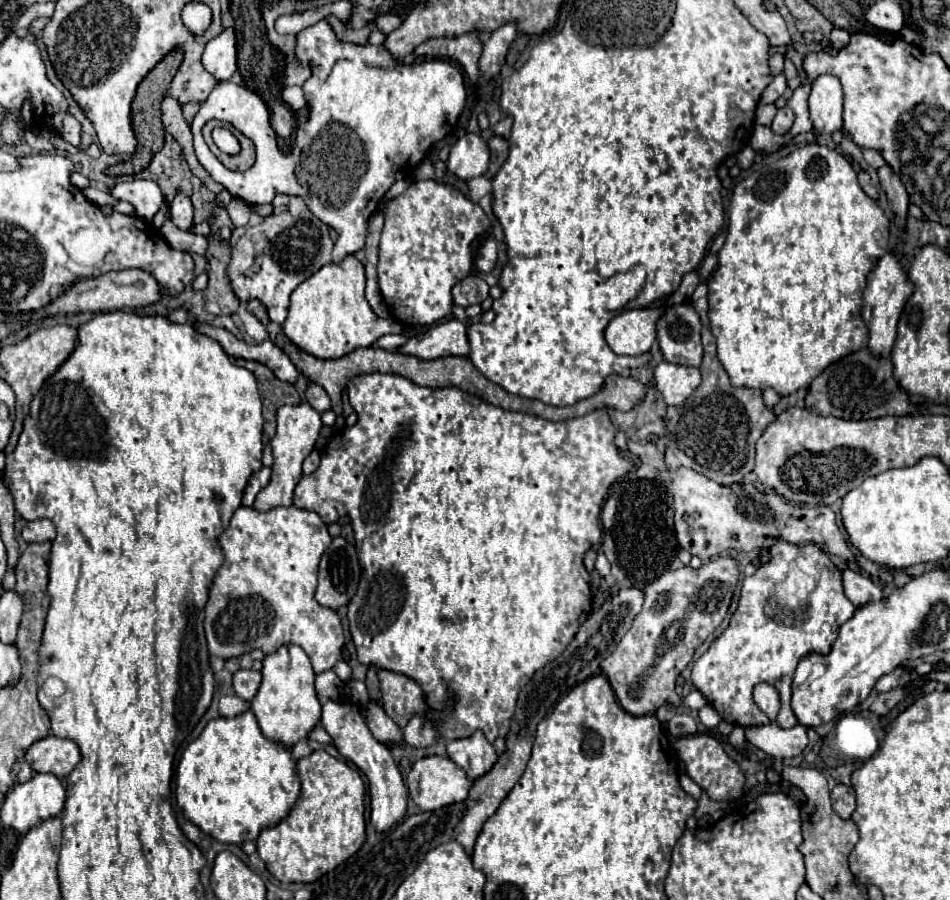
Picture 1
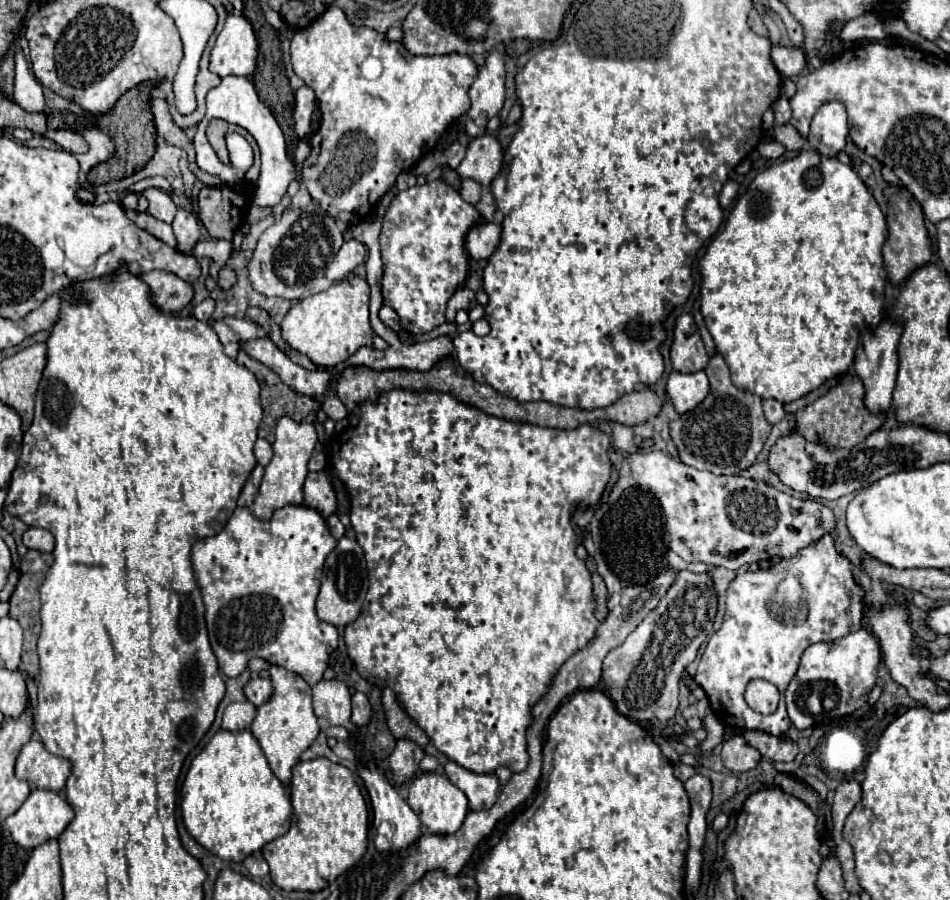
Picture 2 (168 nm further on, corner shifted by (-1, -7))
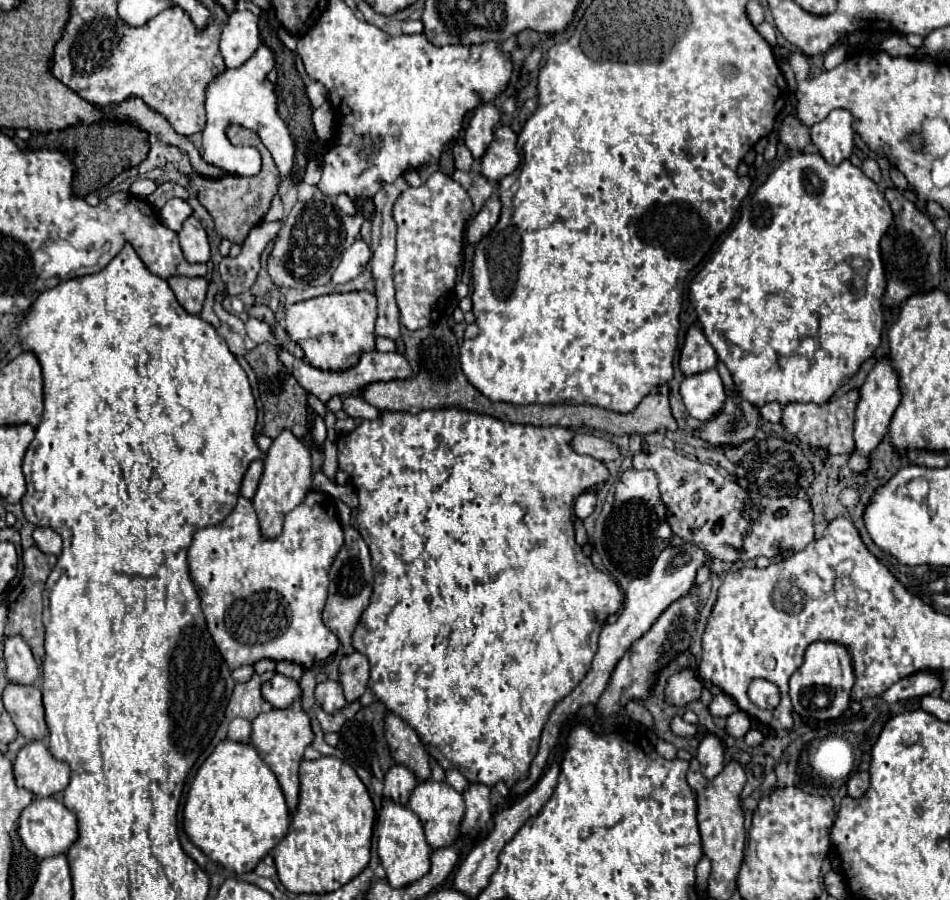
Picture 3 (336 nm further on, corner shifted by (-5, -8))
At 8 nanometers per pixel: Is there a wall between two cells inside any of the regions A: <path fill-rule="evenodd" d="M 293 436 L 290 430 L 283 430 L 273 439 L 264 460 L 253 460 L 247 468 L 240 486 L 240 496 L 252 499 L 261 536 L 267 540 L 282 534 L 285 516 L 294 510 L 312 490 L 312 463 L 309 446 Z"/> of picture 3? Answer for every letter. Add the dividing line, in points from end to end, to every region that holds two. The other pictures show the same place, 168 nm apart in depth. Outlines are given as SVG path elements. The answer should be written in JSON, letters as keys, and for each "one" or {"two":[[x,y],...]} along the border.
{"A":{"two":[[264,460],[262,474],[252,499]]}}

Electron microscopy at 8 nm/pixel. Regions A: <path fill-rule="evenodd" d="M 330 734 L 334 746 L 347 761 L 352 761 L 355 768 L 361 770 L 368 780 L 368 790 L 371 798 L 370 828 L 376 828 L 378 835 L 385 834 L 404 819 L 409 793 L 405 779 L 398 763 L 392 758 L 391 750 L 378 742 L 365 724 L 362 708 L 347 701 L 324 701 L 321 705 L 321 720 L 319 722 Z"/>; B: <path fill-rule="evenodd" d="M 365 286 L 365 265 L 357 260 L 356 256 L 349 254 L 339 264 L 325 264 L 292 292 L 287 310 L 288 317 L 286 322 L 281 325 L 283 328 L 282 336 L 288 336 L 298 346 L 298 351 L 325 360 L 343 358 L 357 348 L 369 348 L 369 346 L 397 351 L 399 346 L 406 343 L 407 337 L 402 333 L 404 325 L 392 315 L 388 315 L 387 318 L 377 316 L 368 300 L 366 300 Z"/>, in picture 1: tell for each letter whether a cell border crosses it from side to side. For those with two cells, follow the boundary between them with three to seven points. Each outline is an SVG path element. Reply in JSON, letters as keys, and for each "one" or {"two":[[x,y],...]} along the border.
{"A":"one","B":{"two":[[402,334],[385,333],[374,345]]}}

